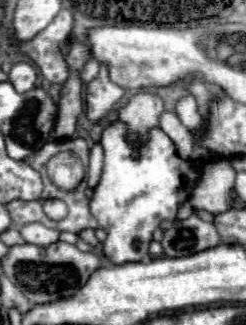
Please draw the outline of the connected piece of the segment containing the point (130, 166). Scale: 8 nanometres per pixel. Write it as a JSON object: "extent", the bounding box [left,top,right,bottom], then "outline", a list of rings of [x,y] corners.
{"extent":[90,121,202,265],"outline":[[[120,121],[104,129],[100,145],[104,149],[104,167],[90,201],[90,211],[108,233],[102,251],[114,265],[142,261],[148,255],[154,229],[164,219],[176,219],[178,205],[192,193],[202,163],[180,159],[174,143],[158,127],[150,131],[150,141],[138,149],[138,157],[132,157],[134,147],[126,141],[126,127]]]}

